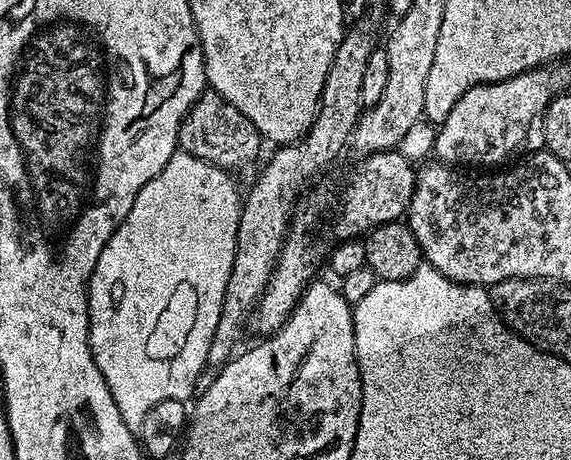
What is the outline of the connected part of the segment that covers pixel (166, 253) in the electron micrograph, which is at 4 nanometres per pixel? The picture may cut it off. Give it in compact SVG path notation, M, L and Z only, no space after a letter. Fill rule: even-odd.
M180 148L175 150L172 160L168 160L168 164L164 164L164 168L160 168L160 172L156 172L156 176L152 176L152 180L148 180L148 184L144 184L144 188L140 188L140 192L132 204L132 212L128 212L128 216L124 216L120 228L116 228L116 232L112 232L108 244L104 244L104 252L100 252L100 260L96 260L96 268L92 272L90 287L88 288L88 320L90 321L90 347L92 348L92 356L96 360L96 368L100 368L100 376L104 376L104 384L108 384L108 392L112 392L112 400L116 400L116 408L120 408L120 416L124 416L124 424L128 424L128 428L135 432L140 428L140 424L144 424L144 416L148 416L149 410L156 408L156 404L160 404L160 400L180 400L181 402L186 402L187 400L193 399L196 391L199 389L198 377L201 376L202 370L205 371L207 369L208 348L212 344L212 336L216 332L216 324L220 324L220 308L224 304L224 292L228 288L228 276L232 276L232 264L236 256L236 240L238 239L238 221L242 215L240 190L238 194L238 190L234 187L234 182L230 178L233 177L227 171L214 165L213 162L200 160Z

